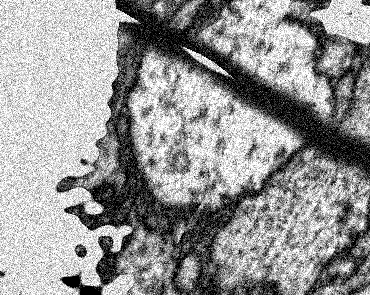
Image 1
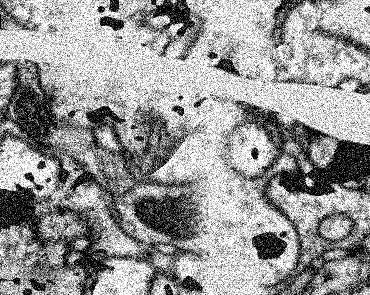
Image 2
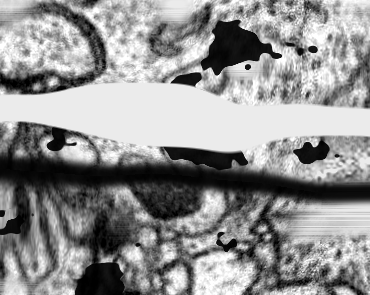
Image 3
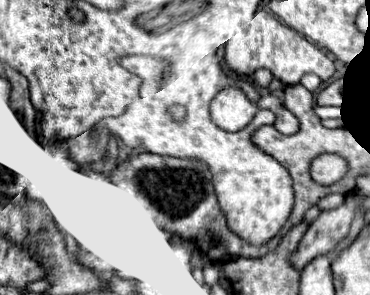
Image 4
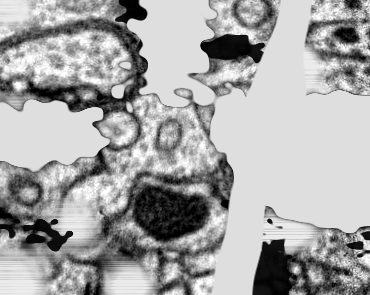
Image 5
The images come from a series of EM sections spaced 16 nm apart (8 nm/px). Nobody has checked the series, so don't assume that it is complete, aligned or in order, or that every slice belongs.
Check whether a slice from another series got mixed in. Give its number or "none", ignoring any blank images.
1

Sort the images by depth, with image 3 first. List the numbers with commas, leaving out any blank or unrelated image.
3, 5, 2, 4

